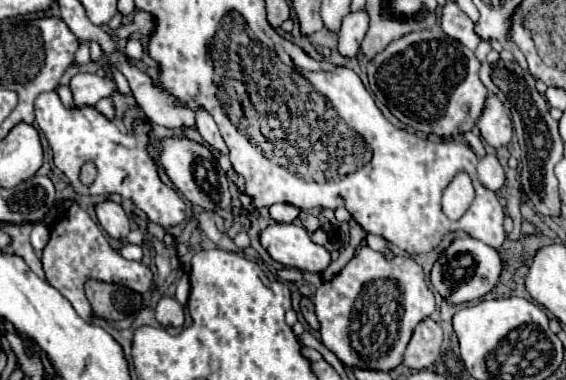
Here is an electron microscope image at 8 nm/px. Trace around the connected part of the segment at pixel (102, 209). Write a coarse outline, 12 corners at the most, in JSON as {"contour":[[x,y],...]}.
{"contour":[[114,201],[96,205],[96,217],[112,239],[124,239],[130,221]]}

